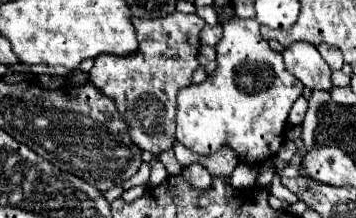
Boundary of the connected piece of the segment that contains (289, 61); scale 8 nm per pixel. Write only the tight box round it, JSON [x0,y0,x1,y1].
[283,41,331,91]

